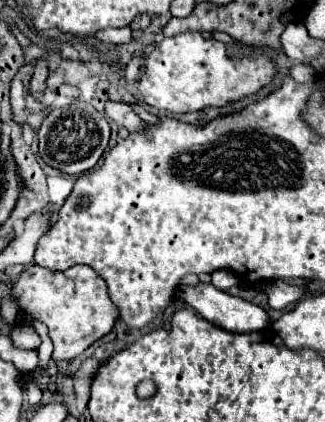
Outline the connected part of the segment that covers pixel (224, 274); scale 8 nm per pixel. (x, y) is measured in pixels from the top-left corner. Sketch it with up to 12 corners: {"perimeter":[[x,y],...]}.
{"perimeter":[[231,270],[211,274],[211,284],[227,291],[240,278]]}

